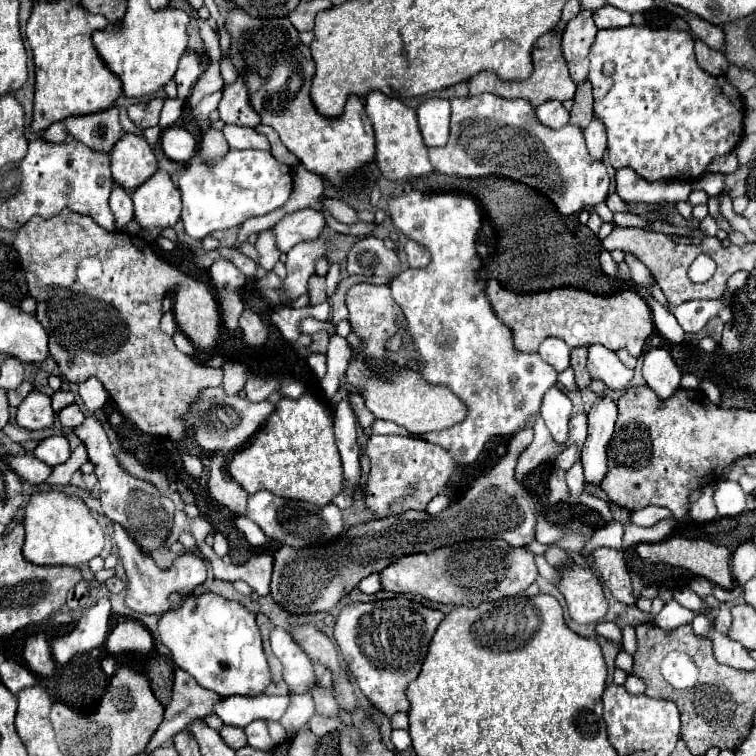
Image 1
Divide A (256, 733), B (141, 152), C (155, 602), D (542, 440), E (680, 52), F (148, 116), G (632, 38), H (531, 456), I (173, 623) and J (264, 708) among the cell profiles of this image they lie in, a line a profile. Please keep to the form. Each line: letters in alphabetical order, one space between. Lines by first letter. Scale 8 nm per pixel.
A
B
C
D H
E G
F
I
J

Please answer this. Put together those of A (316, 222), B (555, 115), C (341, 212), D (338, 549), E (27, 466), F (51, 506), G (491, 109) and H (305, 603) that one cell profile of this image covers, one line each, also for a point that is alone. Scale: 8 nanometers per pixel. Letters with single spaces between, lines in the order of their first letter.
A
B
C
D H
E
F
G

